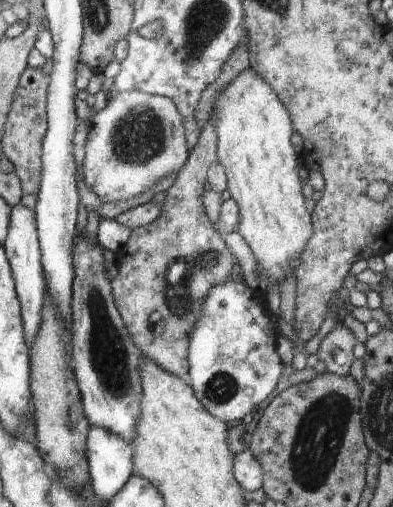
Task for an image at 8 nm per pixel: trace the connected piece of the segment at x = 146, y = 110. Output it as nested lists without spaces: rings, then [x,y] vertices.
[[[129,90],[123,94],[113,92],[105,108],[92,117],[81,170],[86,186],[97,194],[102,204],[117,203],[127,198],[138,197],[151,186],[160,188],[160,181],[169,174],[178,172],[189,156],[190,150],[187,148],[183,120],[174,101],[170,98],[147,94],[141,90]]]

